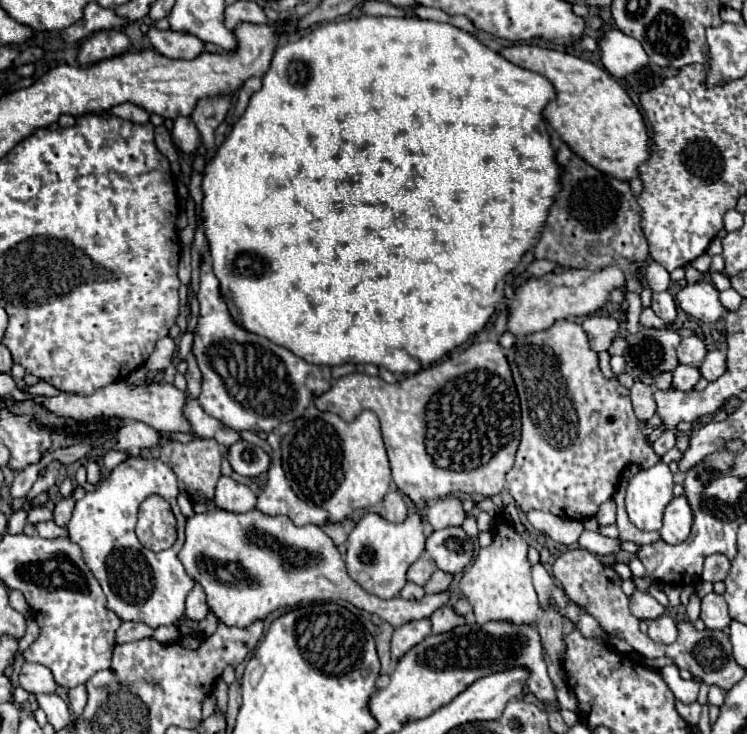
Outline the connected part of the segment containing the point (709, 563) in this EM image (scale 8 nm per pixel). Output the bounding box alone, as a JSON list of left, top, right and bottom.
[703,555,731,581]

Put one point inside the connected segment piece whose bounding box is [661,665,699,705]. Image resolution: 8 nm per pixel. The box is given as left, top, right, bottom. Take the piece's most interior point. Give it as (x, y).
(686, 690)

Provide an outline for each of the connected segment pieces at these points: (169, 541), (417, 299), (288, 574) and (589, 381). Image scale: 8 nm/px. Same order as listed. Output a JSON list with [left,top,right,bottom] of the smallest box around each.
[[137,497,177,551],[197,15,559,373],[179,507,451,627],[505,321,659,519]]

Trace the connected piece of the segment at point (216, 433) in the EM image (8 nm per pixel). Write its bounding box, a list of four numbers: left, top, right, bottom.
[183,401,239,447]

